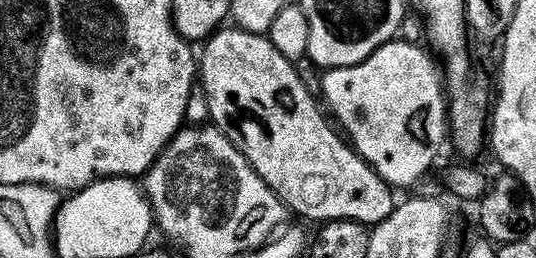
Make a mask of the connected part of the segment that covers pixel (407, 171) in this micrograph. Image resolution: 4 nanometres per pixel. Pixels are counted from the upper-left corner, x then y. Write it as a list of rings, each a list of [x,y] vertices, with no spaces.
[[[394,38],[363,62],[320,73],[324,107],[331,116],[333,111],[332,119],[339,128],[341,123],[351,147],[397,190],[411,187],[432,166],[441,143],[447,140],[443,72],[438,61],[421,46]]]

